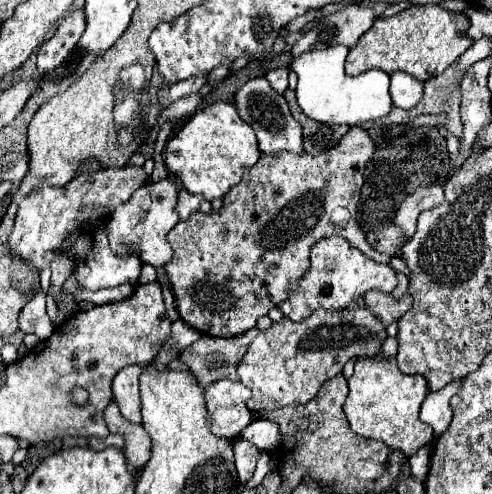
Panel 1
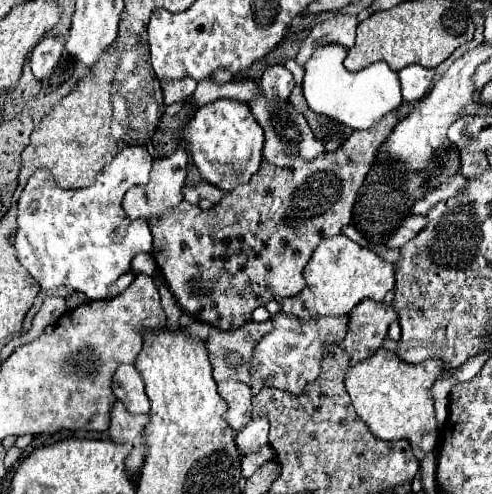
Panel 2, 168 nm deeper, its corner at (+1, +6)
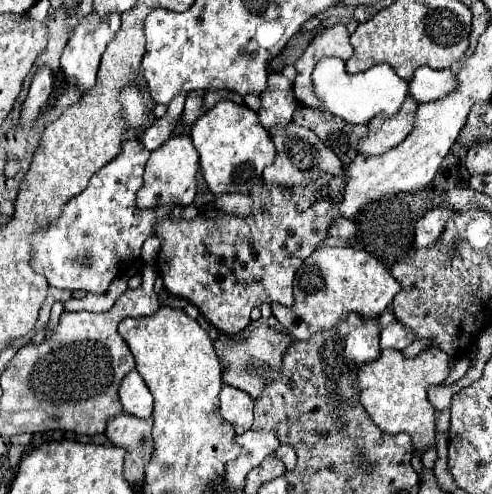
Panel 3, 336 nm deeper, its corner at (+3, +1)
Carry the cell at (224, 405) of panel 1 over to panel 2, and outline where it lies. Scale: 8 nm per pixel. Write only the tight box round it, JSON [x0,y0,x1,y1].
[217,380,251,430]

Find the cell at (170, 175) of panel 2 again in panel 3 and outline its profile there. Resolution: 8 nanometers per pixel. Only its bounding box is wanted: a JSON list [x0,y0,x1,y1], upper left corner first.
[137,133,199,209]

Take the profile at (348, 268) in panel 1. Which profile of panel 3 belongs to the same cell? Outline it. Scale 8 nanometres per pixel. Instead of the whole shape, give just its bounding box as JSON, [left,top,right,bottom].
[271,247,401,339]

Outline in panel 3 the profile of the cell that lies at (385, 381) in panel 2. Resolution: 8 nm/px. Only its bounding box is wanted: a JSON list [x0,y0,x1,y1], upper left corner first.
[359,347,449,451]

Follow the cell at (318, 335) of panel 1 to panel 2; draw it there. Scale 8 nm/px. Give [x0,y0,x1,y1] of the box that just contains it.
[251,312,349,396]

